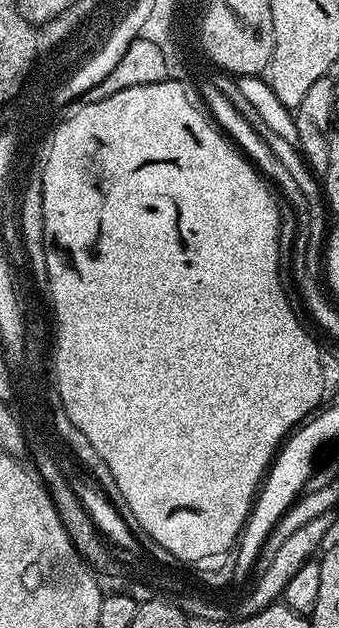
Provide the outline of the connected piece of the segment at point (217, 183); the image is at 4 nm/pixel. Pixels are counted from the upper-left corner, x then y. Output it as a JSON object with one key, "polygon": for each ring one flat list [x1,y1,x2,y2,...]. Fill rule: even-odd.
{"polygon":[[167,79,156,82,152,86,132,86,132,90,120,90,120,94,112,94,112,98,104,98,100,102,82,104,78,109,59,126,50,140,50,149,46,152,46,161,42,164,40,175,42,178,42,201,44,202,44,242,46,243,46,279,50,284,50,300,54,303,54,324,58,333,54,336,54,379,56,393,62,399,64,410,72,420,76,430,92,442,92,450,100,454,104,466,116,478,116,486,120,486,120,494,124,494,124,502,128,502,128,510,136,514,136,522,152,534,156,543,165,550,175,561,182,561,185,556,198,556,208,550,216,550,218,546,232,539,232,530,238,532,238,523,242,523,242,516,246,517,244,505,249,503,249,494,254,492,254,480,262,476,262,467,270,452,274,452,274,444,278,444,278,436,286,432,288,422,298,420,314,400,318,400,318,388,322,388,322,376,318,376,318,352,314,352,314,344,306,333,307,325,298,321,286,292,282,289,283,277,278,274,278,235,280,234,280,204,274,201,275,193,267,183,261,172,242,155,241,151,232,143,229,136,218,127,210,118,205,104,197,95,194,96,186,89,187,85,181,80]]}

